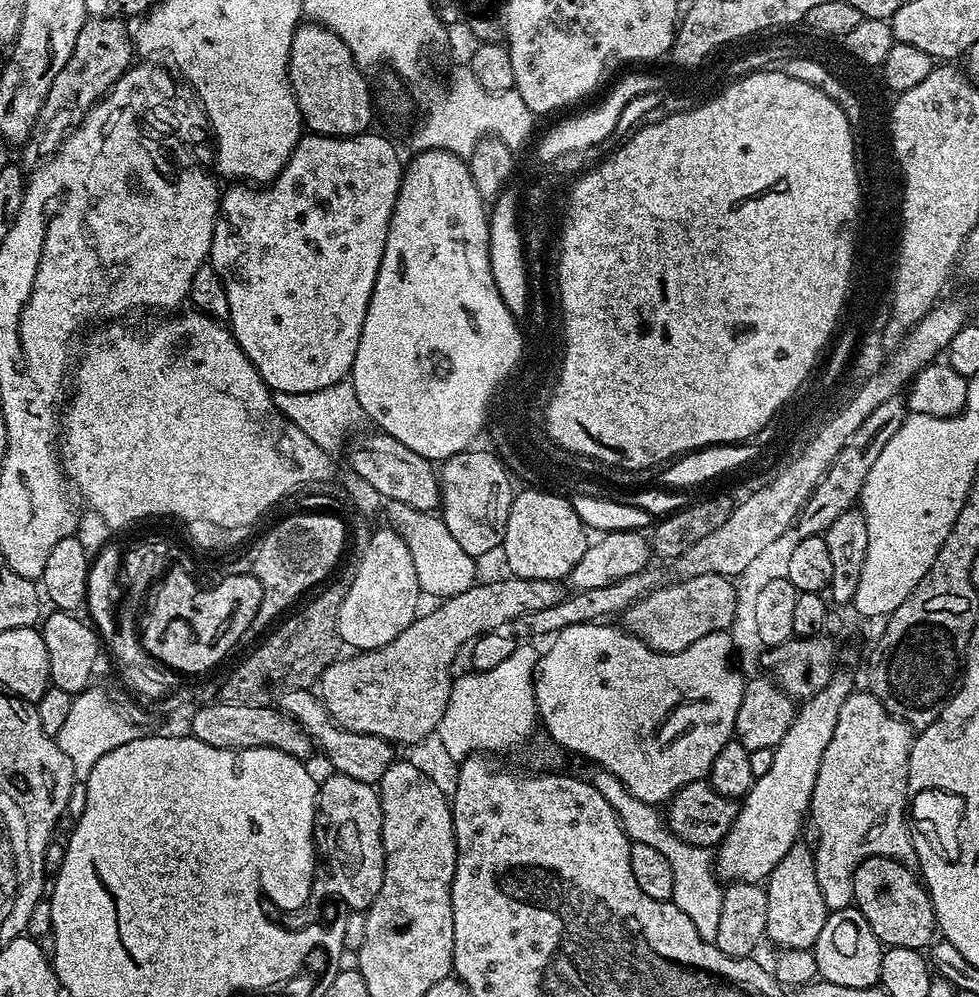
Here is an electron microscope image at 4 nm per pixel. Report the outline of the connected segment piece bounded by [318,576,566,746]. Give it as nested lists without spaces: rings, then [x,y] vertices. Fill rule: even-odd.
[[[517,576],[511,578],[498,578],[494,582],[477,582],[471,588],[464,589],[463,592],[454,594],[453,596],[441,599],[440,604],[433,612],[425,611],[423,614],[417,615],[414,622],[410,622],[410,626],[406,626],[406,630],[402,630],[402,634],[398,634],[398,638],[394,638],[392,642],[381,648],[375,648],[372,652],[357,651],[355,654],[345,655],[343,658],[337,658],[328,664],[318,681],[318,695],[322,703],[326,706],[326,710],[331,714],[332,720],[338,725],[351,732],[358,734],[370,734],[377,736],[383,740],[387,740],[393,746],[399,744],[416,744],[419,740],[424,740],[428,735],[435,733],[442,722],[442,714],[446,714],[446,702],[450,702],[450,675],[448,676],[448,667],[456,660],[456,655],[460,652],[460,647],[471,645],[472,641],[478,636],[484,636],[488,632],[498,632],[507,629],[514,618],[518,618],[522,614],[534,614],[534,610],[546,610],[550,606],[558,606],[558,602],[562,602],[566,595],[565,586],[558,580],[523,580]]]

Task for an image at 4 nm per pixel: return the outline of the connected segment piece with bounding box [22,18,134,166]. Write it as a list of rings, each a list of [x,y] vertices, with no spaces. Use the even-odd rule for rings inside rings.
[[[89,18],[84,21],[78,42],[74,42],[74,54],[70,54],[70,62],[58,70],[58,78],[54,78],[54,86],[50,86],[42,110],[38,110],[38,122],[34,122],[32,136],[22,146],[25,165],[39,165],[54,155],[73,128],[87,118],[88,111],[104,99],[128,71],[133,63],[134,40],[130,28],[122,21],[120,18]]]

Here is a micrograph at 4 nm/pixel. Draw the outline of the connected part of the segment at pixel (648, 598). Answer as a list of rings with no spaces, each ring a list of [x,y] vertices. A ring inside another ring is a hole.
[[[698,574],[697,576],[686,576],[683,578],[673,579],[673,584],[668,582],[661,583],[659,588],[655,588],[650,594],[646,594],[638,602],[634,602],[629,606],[624,613],[622,613],[622,624],[627,631],[631,632],[632,635],[637,636],[642,643],[648,648],[653,648],[655,652],[662,652],[665,654],[671,654],[674,652],[684,652],[691,644],[698,642],[698,638],[706,638],[706,634],[714,634],[715,632],[722,632],[728,630],[731,623],[734,620],[735,612],[735,596],[736,596],[736,585],[727,576],[719,576],[718,574]]]

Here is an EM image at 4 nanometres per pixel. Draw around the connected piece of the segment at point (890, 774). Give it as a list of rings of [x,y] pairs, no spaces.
[[[867,690],[853,691],[846,702],[842,702],[842,710],[838,710],[838,726],[834,726],[834,738],[830,738],[826,754],[822,754],[810,809],[810,828],[812,824],[816,835],[812,848],[814,870],[818,874],[818,890],[822,890],[822,898],[830,910],[847,908],[853,903],[852,879],[857,866],[866,858],[885,856],[900,860],[913,870],[920,867],[912,844],[908,798],[908,763],[913,739],[913,729],[890,714],[883,702]]]

